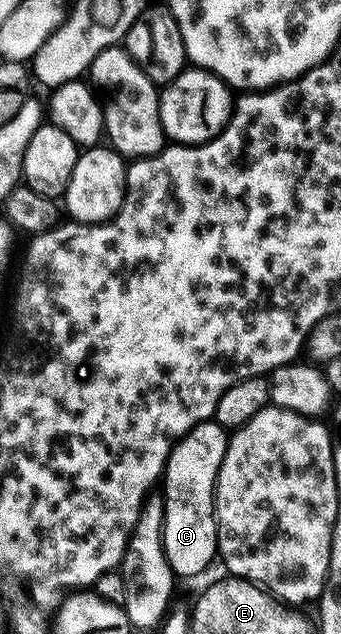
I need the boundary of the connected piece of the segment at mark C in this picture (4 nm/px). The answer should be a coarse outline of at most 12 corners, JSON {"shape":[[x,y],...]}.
{"shape":[[201,422],[161,483],[162,539],[179,579],[218,552],[214,489],[228,431]]}

